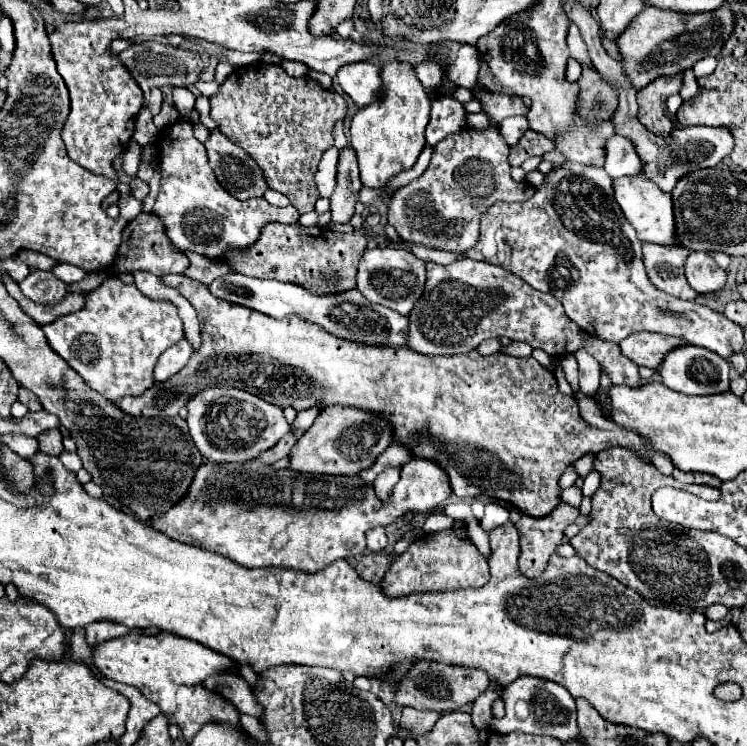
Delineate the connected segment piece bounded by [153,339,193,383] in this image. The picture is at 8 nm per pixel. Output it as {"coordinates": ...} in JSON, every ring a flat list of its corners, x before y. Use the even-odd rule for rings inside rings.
{"coordinates":[[181,339,177,345,169,347,155,365,155,373,153,373,155,383,165,383,173,375,177,375,185,367,191,355,193,355,193,347,187,343,187,339]]}

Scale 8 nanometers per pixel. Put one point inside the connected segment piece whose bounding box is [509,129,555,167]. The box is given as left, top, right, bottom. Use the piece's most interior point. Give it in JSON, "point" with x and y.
{"point":[532,143]}

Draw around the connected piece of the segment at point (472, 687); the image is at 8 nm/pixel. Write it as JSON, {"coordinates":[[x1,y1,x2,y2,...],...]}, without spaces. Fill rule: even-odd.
{"coordinates":[[419,661,405,675,397,691,397,705,447,713,447,711,457,711,467,703,473,703,487,687,489,687,489,679,487,673,481,669,465,669,465,667,431,663,431,661]]}

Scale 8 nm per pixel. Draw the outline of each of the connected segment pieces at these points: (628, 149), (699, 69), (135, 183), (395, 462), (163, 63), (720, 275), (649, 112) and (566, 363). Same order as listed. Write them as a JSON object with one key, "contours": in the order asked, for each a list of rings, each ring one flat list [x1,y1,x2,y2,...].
{"contours":[[[611,137,607,141,607,149,605,149,605,165,603,169,611,175,611,179,617,177,625,177,625,175,641,175,643,171,643,163,637,157,633,145,629,139,625,137]],[[703,57,703,61,697,61,697,65,693,67,693,73,695,73,697,79,699,77,707,77,707,75,711,75,715,71,715,67,717,67,717,59]],[[133,179,131,183,129,183,129,189,131,189,131,195,135,197,135,199,145,199,147,197,147,193,149,193,149,185,147,183,143,183,141,179]],[[393,443,393,445,389,445,389,447,385,449,385,453,377,459,377,463,375,463,371,469,367,469,367,471,361,473,361,477,363,477,367,483,373,483,375,477,377,477,383,469,387,469,387,467,403,467,403,465,405,465,407,461,411,461,411,459,413,459,413,455,411,455,411,449,409,449,407,445]],[[157,41,135,43,127,51,123,51,119,59,129,65,129,71,133,73,135,81,143,89,145,97,149,97,151,87,191,87,199,81,199,75,203,71,203,61,197,53,173,45,163,45]],[[703,251,689,253,685,261,685,277,689,285,701,295,721,291,727,281,727,273,715,263,715,259,709,253]],[[683,73,679,77,659,77,659,81,651,81,643,91,637,93,639,105,639,121,657,135,667,135,673,129,669,115,663,111,663,97,679,93,683,83]],[[567,355,567,357,563,357,561,365,563,365,563,371,565,371,565,377,567,377,569,385,573,387,573,395,581,393,581,389,579,389,579,383,577,383,577,361,575,361,575,357,573,357,573,355]]]}

